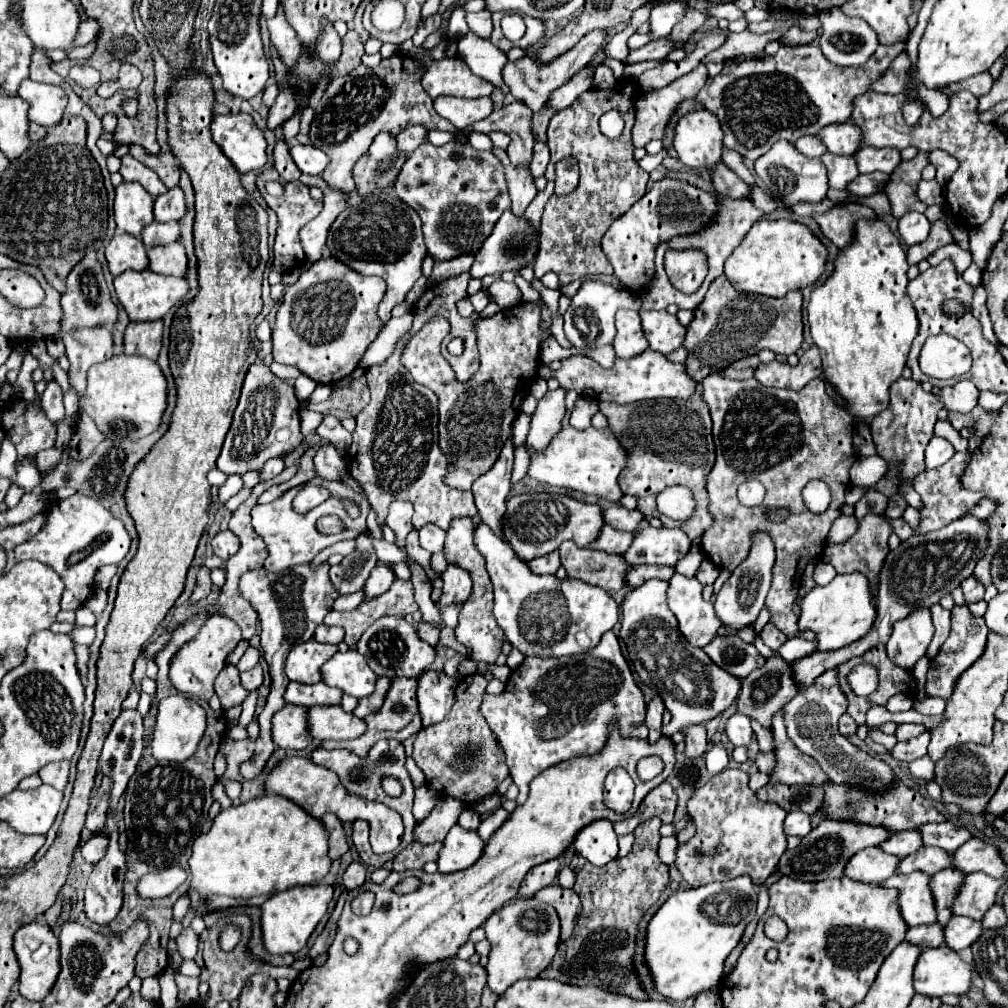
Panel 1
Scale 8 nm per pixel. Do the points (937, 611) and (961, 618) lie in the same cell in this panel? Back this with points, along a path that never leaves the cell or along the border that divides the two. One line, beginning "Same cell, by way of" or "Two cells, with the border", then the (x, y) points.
Two cells, with the border (930, 660), (936, 657), (936, 654), (940, 651), (942, 644), (944, 644), (946, 638), (948, 638), (948, 636), (950, 635), (951, 610)

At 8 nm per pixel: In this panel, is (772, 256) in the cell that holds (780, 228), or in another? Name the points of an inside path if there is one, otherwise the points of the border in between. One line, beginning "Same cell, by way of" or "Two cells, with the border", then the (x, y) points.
Same cell, by way of (779, 242)

